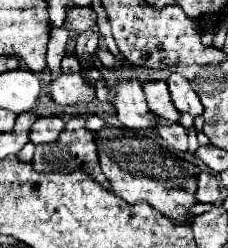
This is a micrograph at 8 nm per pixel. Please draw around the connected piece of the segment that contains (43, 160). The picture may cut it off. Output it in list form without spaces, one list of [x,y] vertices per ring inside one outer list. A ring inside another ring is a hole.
[[[85,127],[65,131],[61,137],[57,137],[57,141],[53,141],[53,145],[37,145],[31,165],[39,173],[49,173],[49,169],[63,173],[83,169],[89,173],[89,177],[93,177],[93,181],[109,189],[109,181],[99,167],[93,131],[87,131]]]

